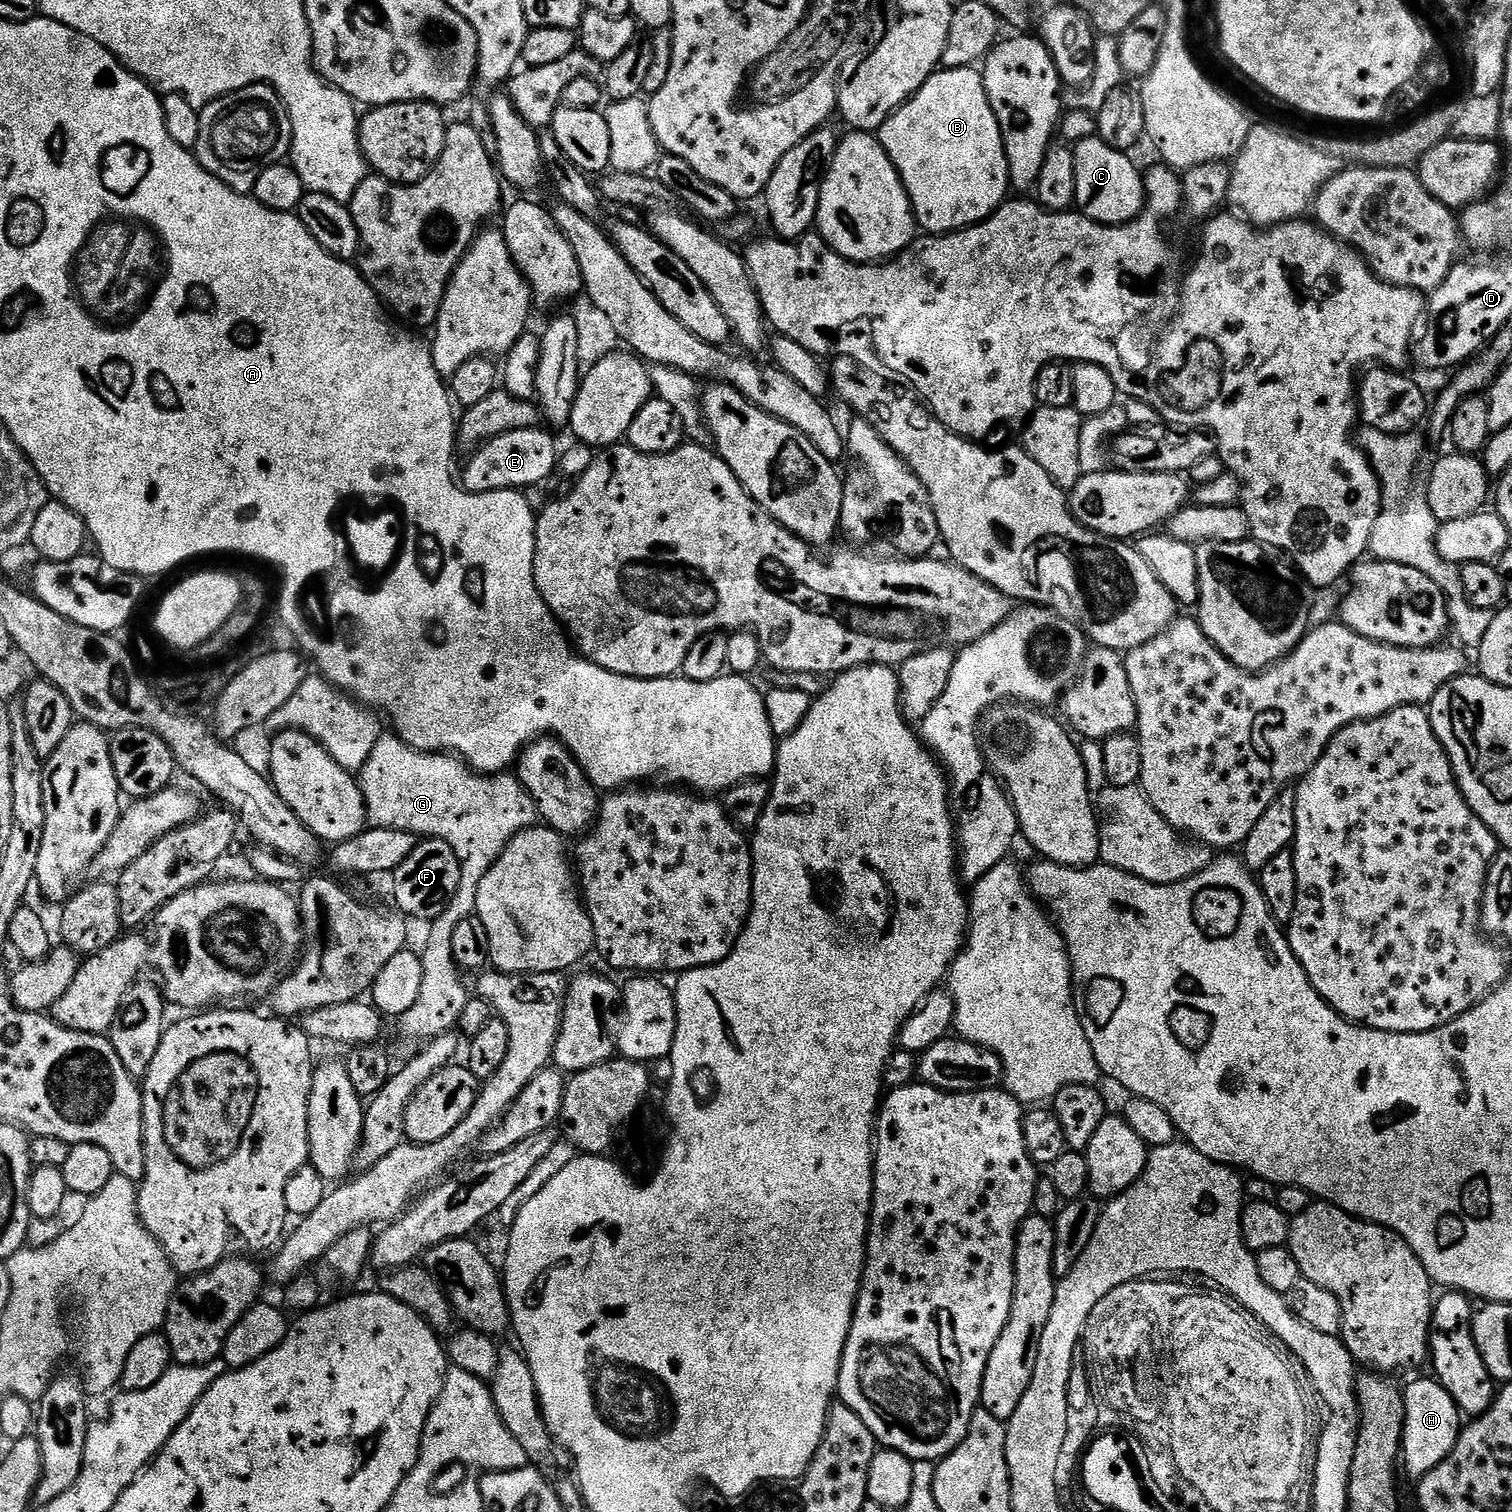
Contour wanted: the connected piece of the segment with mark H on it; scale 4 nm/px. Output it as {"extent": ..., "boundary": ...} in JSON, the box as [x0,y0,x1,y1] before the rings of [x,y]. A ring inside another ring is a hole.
{"extent":[1401,1377,1462,1480],"boundary":[[[1433,1377],[1420,1378],[1405,1385],[1404,1428],[1401,1444],[1402,1468],[1413,1480],[1419,1480],[1436,1469],[1457,1444],[1462,1427],[1460,1408],[1449,1392]]]}

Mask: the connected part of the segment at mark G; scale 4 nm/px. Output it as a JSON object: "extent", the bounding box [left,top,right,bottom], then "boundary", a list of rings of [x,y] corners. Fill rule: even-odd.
{"extent":[358,734,537,1042],"boundary":[[[395,734],[381,735],[366,766],[358,773],[358,783],[371,827],[402,830],[418,838],[446,842],[454,850],[462,870],[458,894],[454,894],[447,910],[431,921],[424,952],[419,953],[422,987],[418,1002],[398,1020],[410,1039],[427,1042],[452,1032],[460,1023],[470,992],[464,989],[465,977],[454,962],[454,945],[450,943],[454,930],[462,918],[475,913],[478,886],[482,886],[482,878],[486,878],[490,866],[498,862],[515,836],[537,823],[536,803],[515,775],[475,772],[455,754],[419,752]]]}

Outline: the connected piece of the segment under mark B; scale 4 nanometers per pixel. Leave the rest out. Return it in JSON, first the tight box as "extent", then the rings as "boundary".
{"extent":[878,67,1010,236],"boundary":[[[975,67],[944,68],[932,73],[902,107],[896,109],[878,130],[880,145],[898,170],[912,203],[916,223],[925,233],[946,236],[995,214],[1010,196],[1006,150],[1002,146],[1002,130],[994,110],[988,105],[984,77]]]}

